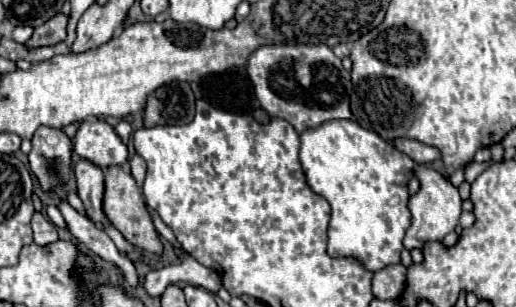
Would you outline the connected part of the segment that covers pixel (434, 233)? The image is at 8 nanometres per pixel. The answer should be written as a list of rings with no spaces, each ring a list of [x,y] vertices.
[[[419,164],[415,168],[415,176],[419,178],[419,192],[409,198],[409,212],[411,212],[411,226],[405,232],[403,246],[407,250],[411,248],[423,248],[427,240],[443,240],[459,222],[461,214],[461,198],[457,188],[433,166],[429,164]]]

